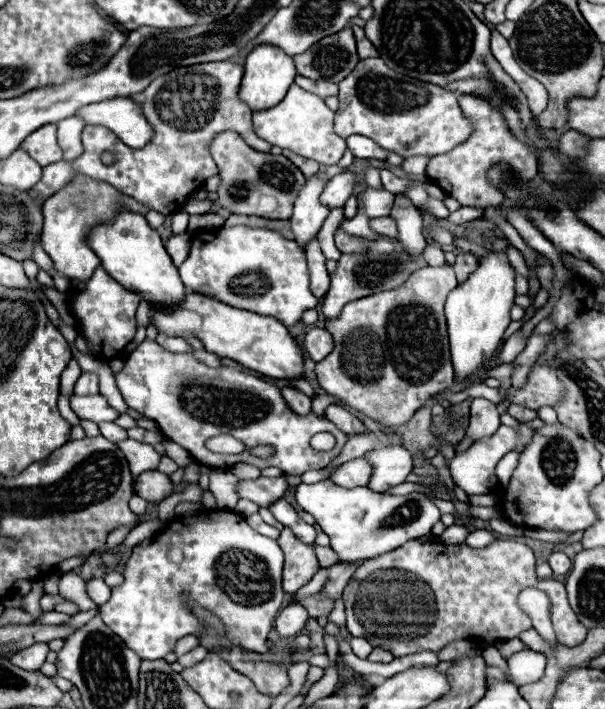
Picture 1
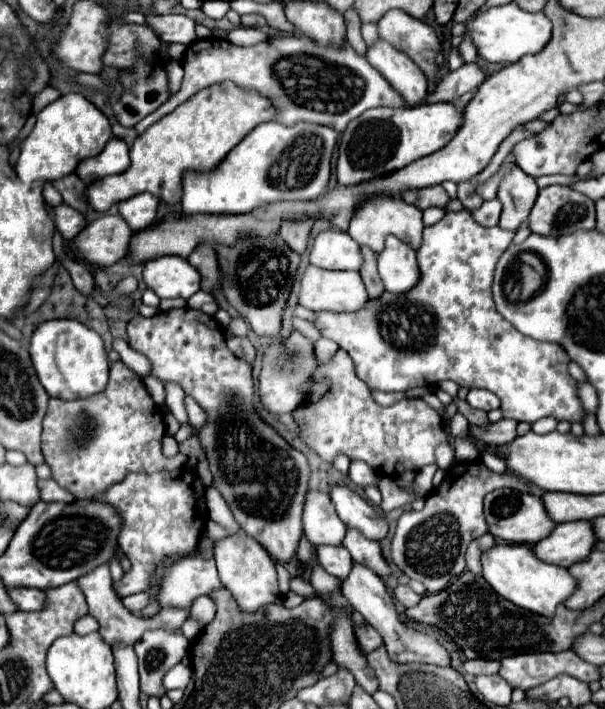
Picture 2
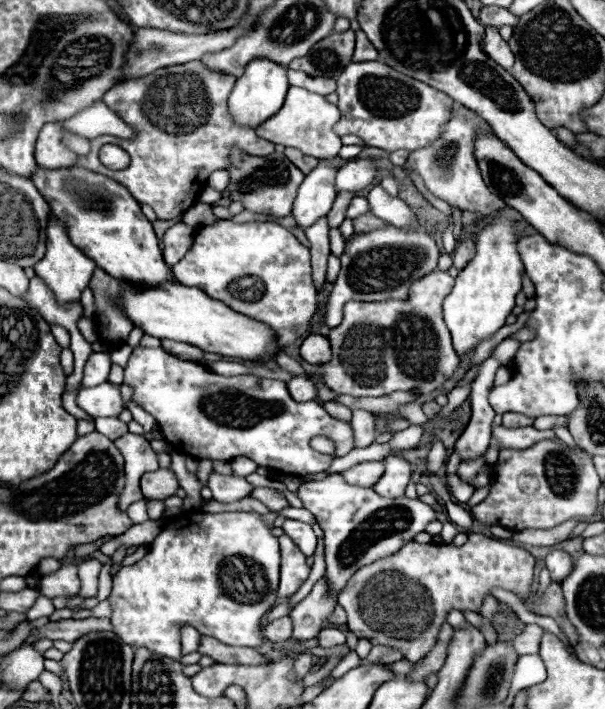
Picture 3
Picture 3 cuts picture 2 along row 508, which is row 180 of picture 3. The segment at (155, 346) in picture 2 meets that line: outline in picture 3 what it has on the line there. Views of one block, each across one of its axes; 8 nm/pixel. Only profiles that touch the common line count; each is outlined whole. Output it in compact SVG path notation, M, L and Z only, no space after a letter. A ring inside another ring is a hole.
M232 150L230 160L230 184L226 190L230 192L230 198L234 202L242 202L246 210L274 214L278 218L292 214L296 190L304 180L304 174L282 152L274 152L270 156L250 156L242 154L240 150Z

